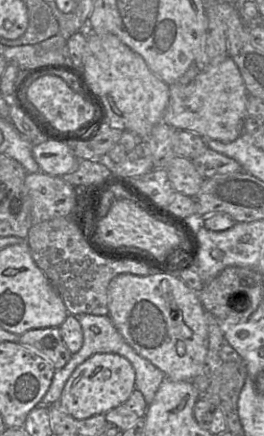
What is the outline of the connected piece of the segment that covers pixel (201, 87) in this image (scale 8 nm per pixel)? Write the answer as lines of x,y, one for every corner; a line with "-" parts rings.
226,55
202,70
190,83
170,86
162,122
176,130
197,133
204,139
233,142
243,134
248,96
236,63

